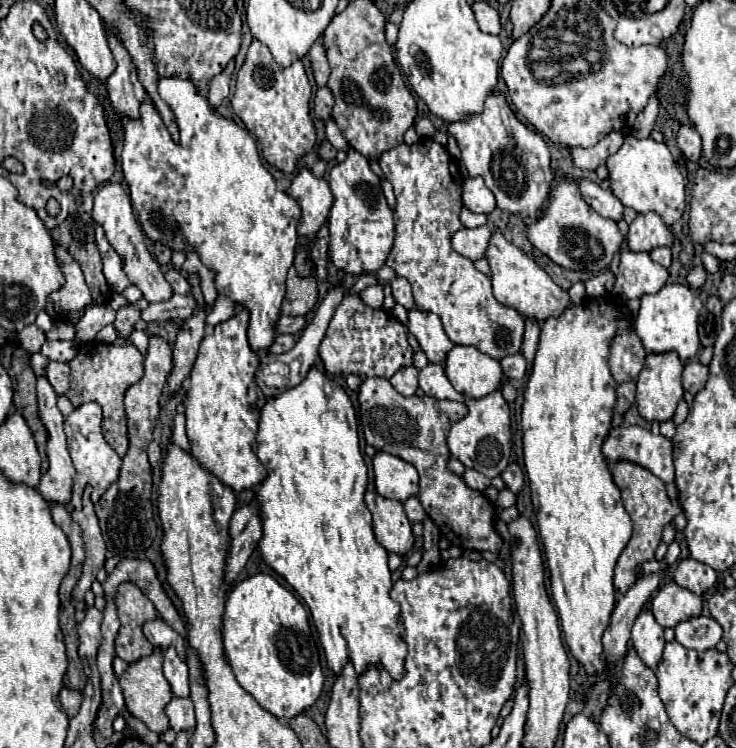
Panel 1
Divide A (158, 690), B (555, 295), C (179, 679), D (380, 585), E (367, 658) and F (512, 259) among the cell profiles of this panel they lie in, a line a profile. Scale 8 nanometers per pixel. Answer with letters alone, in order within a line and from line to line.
A
B F
C
D E

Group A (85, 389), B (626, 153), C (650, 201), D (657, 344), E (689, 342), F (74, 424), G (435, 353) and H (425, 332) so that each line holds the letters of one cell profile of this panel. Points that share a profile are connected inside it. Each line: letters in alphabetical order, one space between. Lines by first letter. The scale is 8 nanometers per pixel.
A
B C
D E
F
G H

